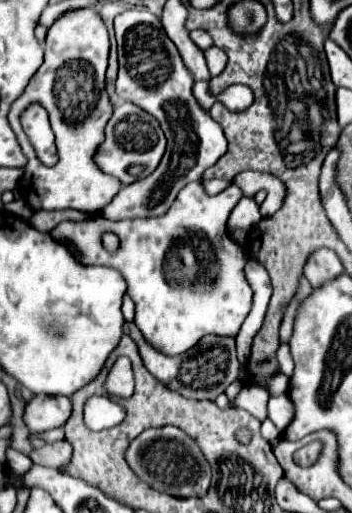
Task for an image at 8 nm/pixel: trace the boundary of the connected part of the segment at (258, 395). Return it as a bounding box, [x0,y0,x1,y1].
[237,385,269,422]

